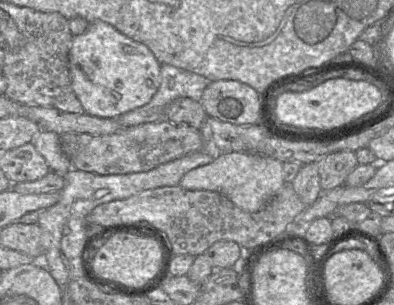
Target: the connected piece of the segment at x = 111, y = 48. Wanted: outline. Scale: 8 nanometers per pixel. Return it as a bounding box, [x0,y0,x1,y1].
[69,20,160,118]

